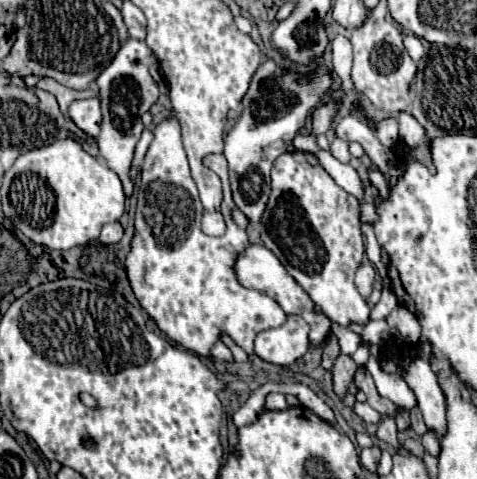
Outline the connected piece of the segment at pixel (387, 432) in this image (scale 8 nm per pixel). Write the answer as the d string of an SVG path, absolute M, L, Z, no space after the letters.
M385 417L377 429L377 439L389 447L397 447L399 441L397 441L397 427L395 427L395 419L393 417Z

